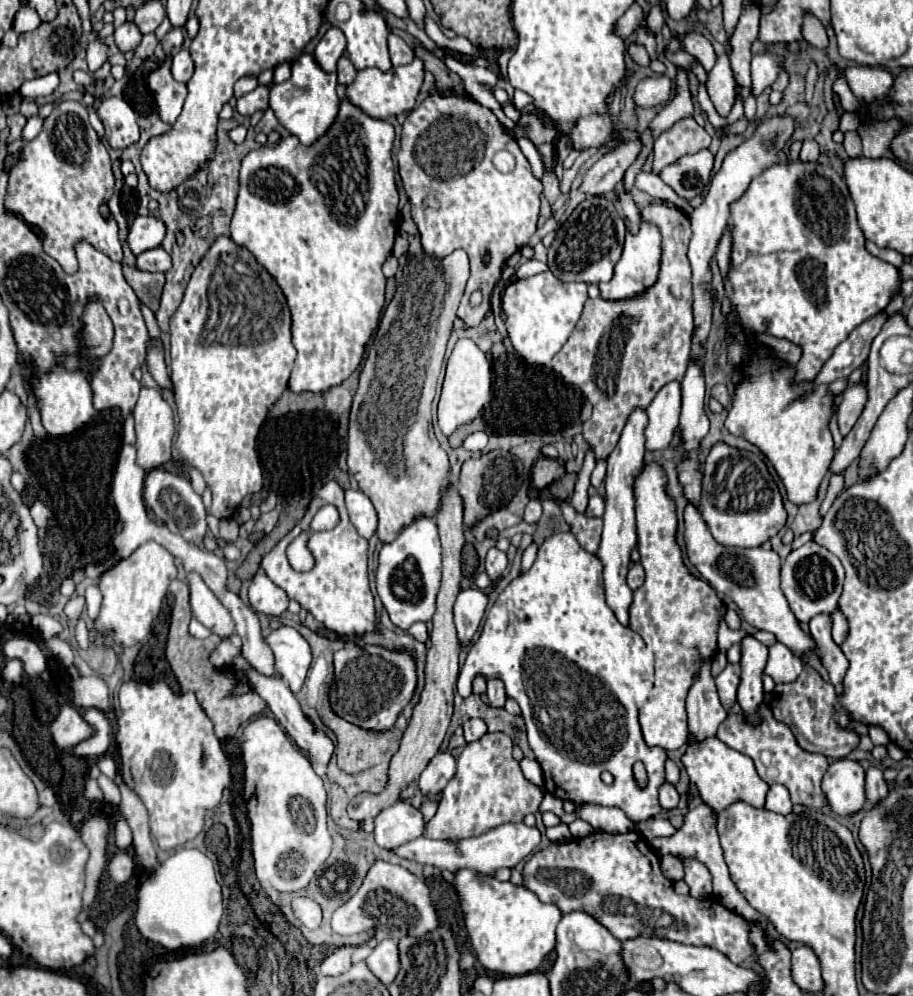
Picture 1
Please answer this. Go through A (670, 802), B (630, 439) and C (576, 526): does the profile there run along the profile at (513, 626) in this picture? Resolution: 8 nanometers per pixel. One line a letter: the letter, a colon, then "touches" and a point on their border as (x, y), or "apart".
A: touches (657, 796)
B: touches (604, 593)
C: touches (580, 544)

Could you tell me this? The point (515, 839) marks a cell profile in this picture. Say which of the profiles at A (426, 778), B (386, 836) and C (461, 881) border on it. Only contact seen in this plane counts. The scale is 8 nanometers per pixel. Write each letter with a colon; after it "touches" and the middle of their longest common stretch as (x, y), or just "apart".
A: apart
B: touches (407, 842)
C: touches (474, 872)

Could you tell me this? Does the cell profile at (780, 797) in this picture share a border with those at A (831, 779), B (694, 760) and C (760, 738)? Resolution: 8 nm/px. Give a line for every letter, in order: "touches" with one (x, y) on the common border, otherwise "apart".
A: apart
B: touches (765, 796)
C: touches (786, 788)

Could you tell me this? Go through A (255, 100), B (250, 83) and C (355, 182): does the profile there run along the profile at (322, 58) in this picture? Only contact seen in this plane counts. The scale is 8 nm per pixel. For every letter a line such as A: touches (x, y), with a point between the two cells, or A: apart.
A: apart
B: apart
C: apart

